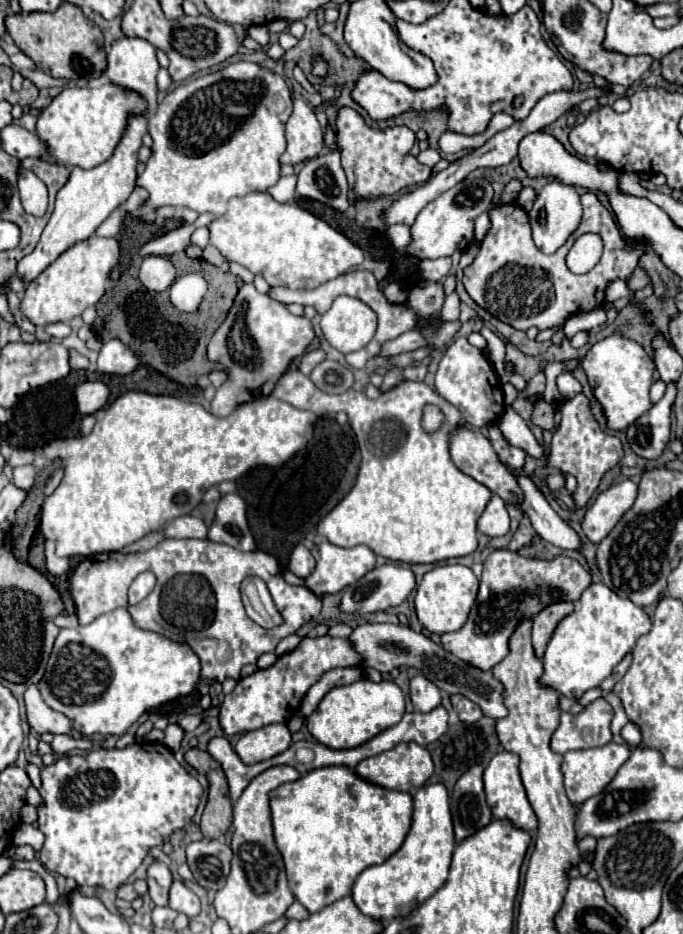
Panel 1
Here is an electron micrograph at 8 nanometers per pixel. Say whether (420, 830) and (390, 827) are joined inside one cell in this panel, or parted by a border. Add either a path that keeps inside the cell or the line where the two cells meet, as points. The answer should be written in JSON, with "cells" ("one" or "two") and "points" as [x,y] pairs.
{"cells":"two","points":[[350,895],[357,876],[365,868],[382,864],[403,845],[412,824],[414,810],[412,794]]}

